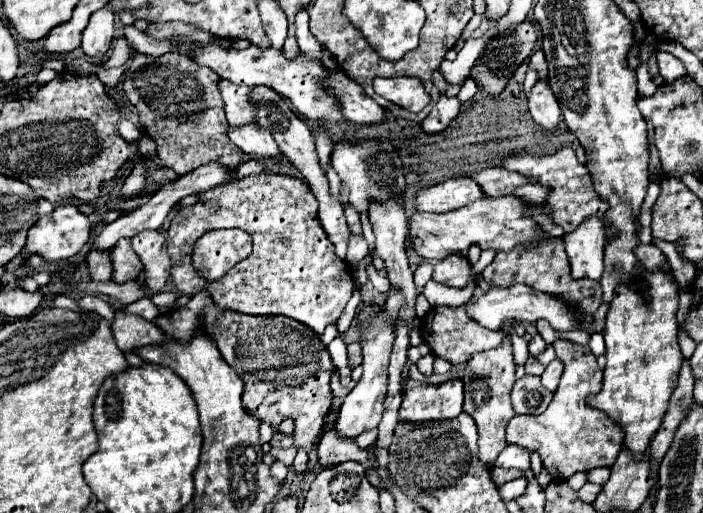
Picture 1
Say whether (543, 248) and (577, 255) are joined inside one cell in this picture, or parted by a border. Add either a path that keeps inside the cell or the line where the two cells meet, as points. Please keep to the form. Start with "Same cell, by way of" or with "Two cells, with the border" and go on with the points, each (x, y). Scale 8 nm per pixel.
Two cells, with the border (563, 238), (565, 250), (570, 264), (570, 275), (572, 276), (572, 279), (591, 279), (592, 281), (600, 282)

